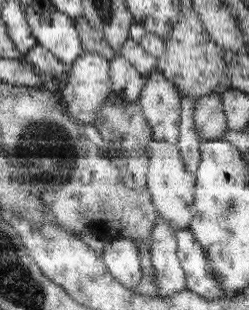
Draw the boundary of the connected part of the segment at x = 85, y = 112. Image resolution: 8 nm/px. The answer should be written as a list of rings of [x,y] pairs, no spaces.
[[[85,52],[68,68],[70,71],[69,81],[61,91],[63,103],[67,107],[69,116],[73,121],[94,125],[100,116],[101,108],[106,97],[113,94],[110,78],[110,61],[97,53]]]

